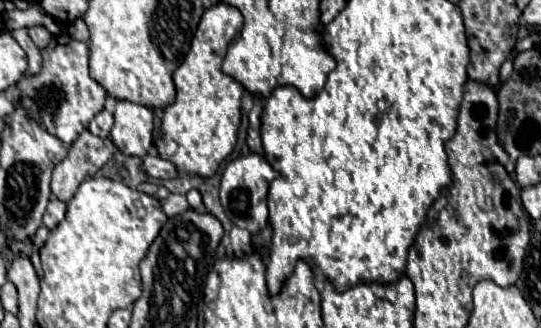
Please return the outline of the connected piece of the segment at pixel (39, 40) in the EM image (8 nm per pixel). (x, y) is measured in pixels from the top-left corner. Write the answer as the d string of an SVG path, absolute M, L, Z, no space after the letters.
M33 26L33 28L27 30L27 34L29 34L29 38L35 42L35 46L39 50L43 50L47 46L47 42L51 40L51 34L43 26Z

